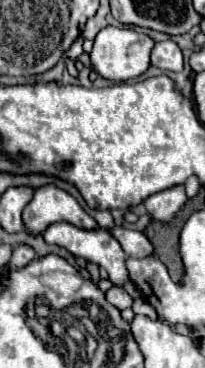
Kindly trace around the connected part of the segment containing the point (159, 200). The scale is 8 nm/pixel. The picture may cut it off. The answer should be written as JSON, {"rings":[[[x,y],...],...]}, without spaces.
{"rings":[[[180,184],[180,186],[172,186],[168,190],[162,190],[162,192],[156,192],[156,194],[148,196],[144,200],[144,204],[146,204],[148,214],[154,220],[168,222],[184,206],[186,200],[188,198],[186,198],[186,192],[184,192],[184,184]]]}

